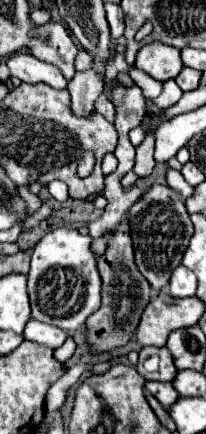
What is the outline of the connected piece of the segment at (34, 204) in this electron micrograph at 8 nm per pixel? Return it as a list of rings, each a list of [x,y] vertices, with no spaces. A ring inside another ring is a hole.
[[[24,186],[24,188],[18,188],[18,194],[20,194],[20,198],[26,202],[26,214],[28,214],[28,216],[40,210],[40,206],[42,206],[42,200],[40,200],[38,196],[30,194],[30,192],[28,192],[28,186]]]

